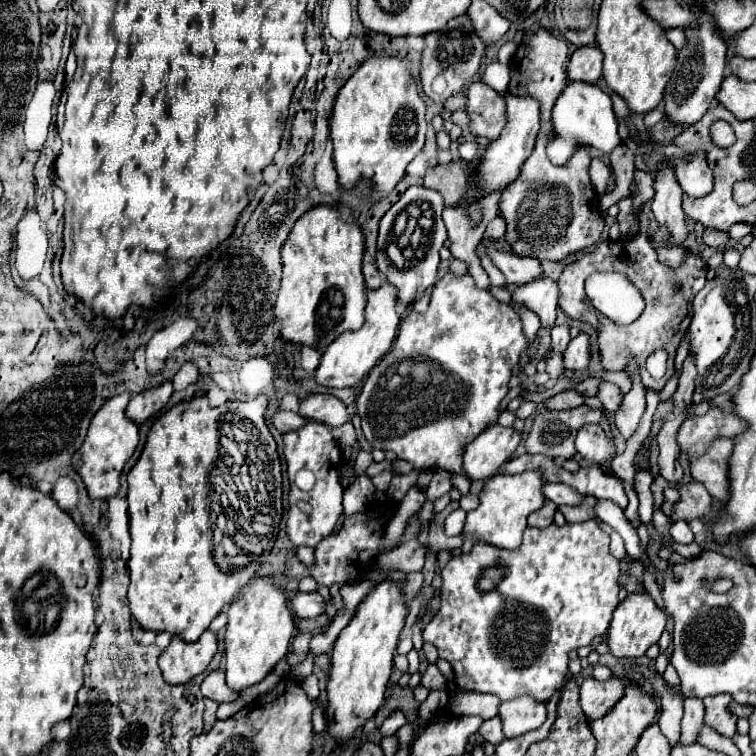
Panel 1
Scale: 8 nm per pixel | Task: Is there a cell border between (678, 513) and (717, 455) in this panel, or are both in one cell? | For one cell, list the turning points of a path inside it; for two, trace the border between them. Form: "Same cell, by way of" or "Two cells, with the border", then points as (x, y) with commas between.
Two cells, with the border (693, 480), (700, 481), (703, 485), (705, 485), (707, 491), (714, 497), (714, 500), (716, 502)

